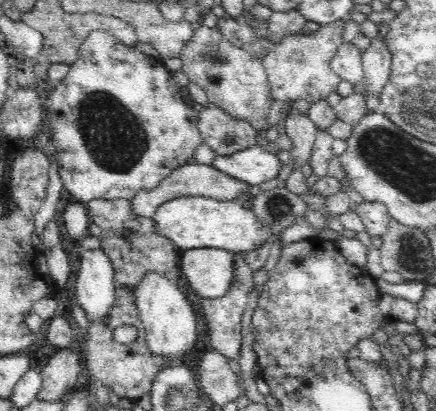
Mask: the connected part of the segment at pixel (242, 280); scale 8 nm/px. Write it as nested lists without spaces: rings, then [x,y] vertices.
[[[234,252],[233,260],[235,272],[233,282],[224,297],[218,299],[202,300],[202,308],[206,316],[206,322],[210,327],[210,344],[212,349],[222,353],[228,360],[238,362],[240,360],[242,335],[241,321],[246,304],[248,303],[248,294],[254,291],[254,272],[250,269],[250,265],[246,263],[246,252]]]

